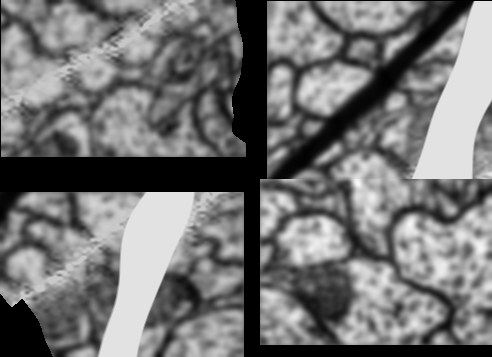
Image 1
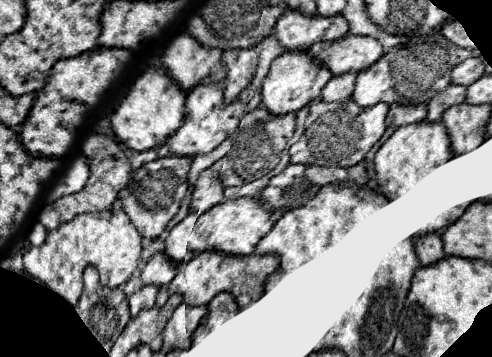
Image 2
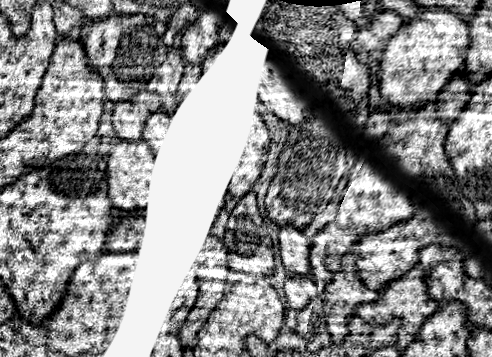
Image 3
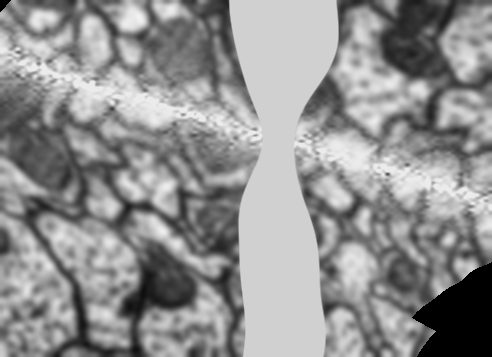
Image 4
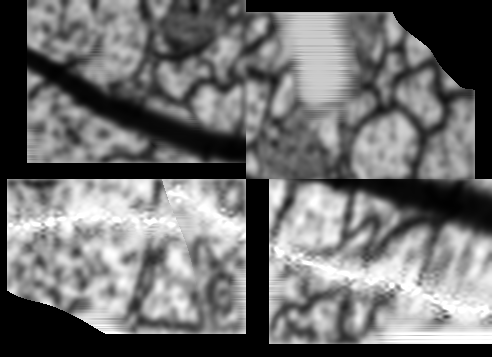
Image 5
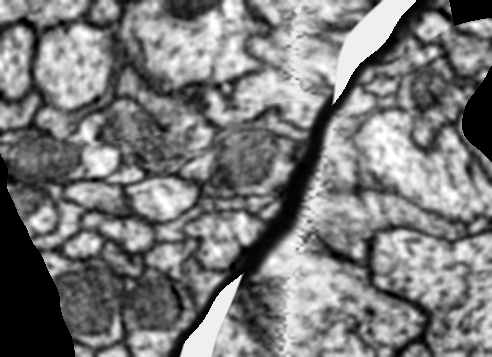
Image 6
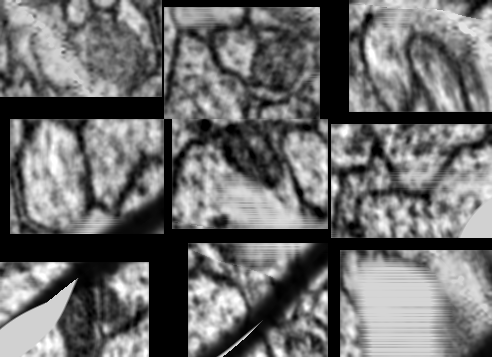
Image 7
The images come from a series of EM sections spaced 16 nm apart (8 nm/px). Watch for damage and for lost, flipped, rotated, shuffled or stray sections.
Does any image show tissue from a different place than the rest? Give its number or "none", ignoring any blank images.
none

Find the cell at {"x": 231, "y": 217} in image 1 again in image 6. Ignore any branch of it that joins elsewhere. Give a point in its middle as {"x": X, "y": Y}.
{"x": 223, "y": 234}

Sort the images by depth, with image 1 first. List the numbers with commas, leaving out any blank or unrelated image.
1, 5, 3, 6, 4, 2, 7

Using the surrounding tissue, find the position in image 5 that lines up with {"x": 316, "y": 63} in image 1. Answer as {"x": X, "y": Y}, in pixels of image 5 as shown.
{"x": 419, "y": 153}

